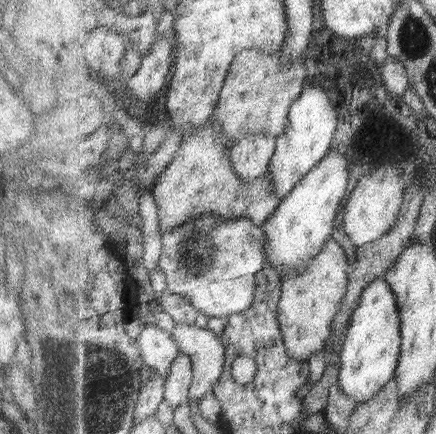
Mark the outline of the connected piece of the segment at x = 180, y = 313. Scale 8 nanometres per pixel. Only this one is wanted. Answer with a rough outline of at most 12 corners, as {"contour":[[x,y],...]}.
{"contour":[[168,290],[155,302],[176,325],[206,328],[209,315],[197,311],[189,299]]}

